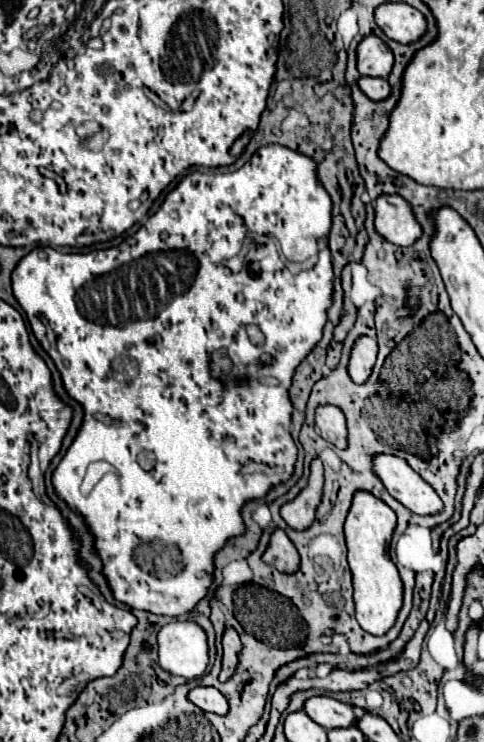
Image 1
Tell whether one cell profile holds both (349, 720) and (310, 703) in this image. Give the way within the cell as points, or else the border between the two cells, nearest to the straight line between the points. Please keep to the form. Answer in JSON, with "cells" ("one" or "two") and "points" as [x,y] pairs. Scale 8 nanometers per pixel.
{"cells":"one","points":[[343,720]]}

